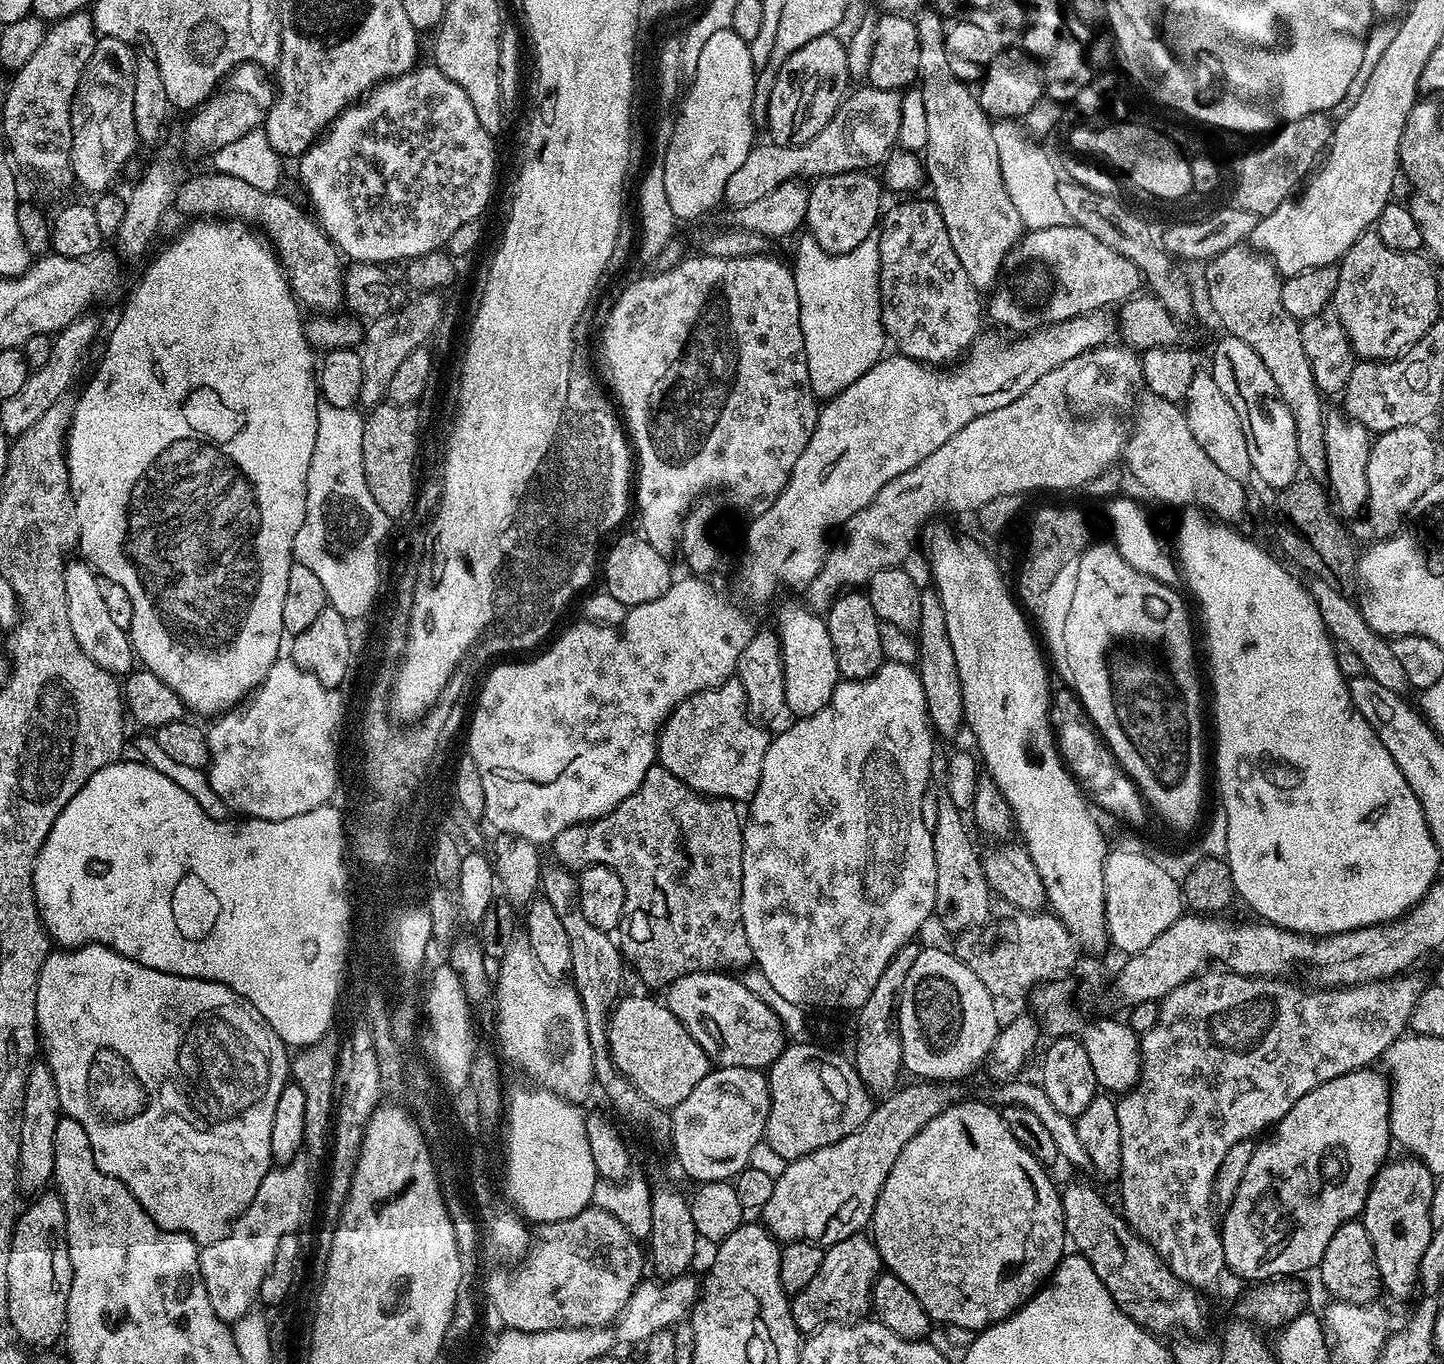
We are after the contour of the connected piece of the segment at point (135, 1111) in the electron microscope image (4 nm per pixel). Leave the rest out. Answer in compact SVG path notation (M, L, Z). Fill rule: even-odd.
M87 944L84 948L53 950L49 952L46 962L42 962L42 974L38 974L36 1026L43 1055L44 1052L48 1055L45 1056L46 1062L58 1086L61 1113L74 1118L74 1122L86 1130L98 1170L118 1178L118 1182L127 1186L142 1210L150 1214L158 1227L171 1232L185 1232L201 1246L218 1242L218 1238L226 1236L246 1206L254 1202L254 1194L258 1194L262 1178L266 1178L269 1168L273 1167L270 1134L274 1127L274 1108L278 1106L282 1090L290 1082L289 1049L264 1021L264 1016L258 1014L258 1010L244 997L217 980L166 974L150 966L142 966L105 944Z

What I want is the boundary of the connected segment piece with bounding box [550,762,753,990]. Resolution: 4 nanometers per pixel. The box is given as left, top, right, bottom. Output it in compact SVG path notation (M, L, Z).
M660 763L652 765L652 769L646 774L646 778L642 778L642 786L638 786L638 790L634 790L634 794L630 794L630 798L626 798L620 805L615 808L610 814L606 814L602 818L597 820L588 820L585 824L575 824L570 826L566 830L562 830L562 834L558 834L552 840L550 845L550 851L556 855L555 863L561 868L567 868L569 870L579 870L581 868L588 868L592 864L601 864L606 866L610 870L614 870L614 874L618 874L618 878L622 878L622 886L626 886L626 902L628 903L627 909L622 914L622 922L618 929L618 947L622 953L622 956L629 965L632 964L636 967L636 972L640 975L640 980L644 984L649 984L652 988L660 988L660 990L667 989L668 985L673 984L678 978L682 978L686 974L691 972L719 972L721 970L736 970L732 968L738 968L738 970L744 970L753 963L752 951L750 950L750 938L746 938L746 926L742 922L742 910L740 909L740 899L742 898L742 850L744 849L744 830L742 827L742 816L736 813L737 805L731 800L718 800L715 798L709 798L707 796L699 795L690 786L686 786L686 782L682 782L674 774L670 774L670 770L666 770Z

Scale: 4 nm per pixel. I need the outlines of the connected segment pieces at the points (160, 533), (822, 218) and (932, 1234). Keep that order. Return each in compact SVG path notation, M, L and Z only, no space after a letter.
M196 218L189 224L192 225L177 240L170 241L149 262L148 269L141 274L140 281L133 286L132 293L129 294L128 301L125 302L124 309L120 312L120 321L113 326L112 333L108 336L108 349L105 350L100 365L97 366L92 381L85 386L80 401L72 408L72 423L68 426L66 455L70 490L76 503L76 517L80 527L79 551L84 551L82 553L83 559L91 564L103 579L118 582L122 586L122 590L126 590L126 594L130 594L130 606L134 606L130 639L132 650L136 653L139 663L147 671L158 674L158 678L162 678L162 682L166 682L166 686L170 686L170 690L174 690L178 694L178 698L182 698L185 709L192 711L193 708L194 711L208 716L207 718L215 718L227 712L229 708L237 707L253 695L254 690L259 688L260 683L266 678L270 666L274 666L274 662L281 655L280 639L285 639L286 636L282 626L282 602L286 602L286 582L290 578L290 566L294 562L292 543L306 518L306 482L310 470L310 458L314 454L314 442L318 438L318 356L308 342L306 320L305 317L300 317L301 305L292 294L292 287L288 285L288 277L284 275L284 267L281 266L280 258L276 255L271 243L263 235L253 231L249 225L235 220Z
M871 171L843 172L833 176L821 176L809 187L806 202L806 232L812 235L817 249L832 256L844 256L848 252L863 249L868 235L877 231L882 219L880 208L880 184Z
M964 1100L953 1102L938 1118L930 1118L910 1142L906 1142L902 1154L898 1154L890 1174L886 1174L886 1182L882 1186L882 1194L878 1194L878 1202L874 1206L874 1214L870 1225L870 1239L875 1244L880 1255L883 1267L893 1272L910 1290L914 1290L914 1298L922 1302L922 1310L937 1325L953 1324L956 1328L969 1328L969 1333L975 1334L991 1324L997 1324L1005 1320L1027 1302L1031 1296L1035 1296L1041 1288L1045 1287L1046 1281L1052 1271L1060 1264L1066 1255L1066 1233L1064 1230L1064 1211L1060 1201L1061 1189L1056 1188L1054 1181L1048 1177L1049 1169L1010 1134L1010 1126L1006 1126L1004 1113L999 1107L980 1100Z

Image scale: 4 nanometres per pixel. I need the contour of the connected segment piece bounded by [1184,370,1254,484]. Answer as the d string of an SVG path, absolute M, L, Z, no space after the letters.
M1198 370L1191 379L1190 389L1184 399L1187 425L1195 441L1209 455L1217 467L1221 468L1230 478L1240 483L1247 483L1253 477L1249 447L1246 443L1245 431L1242 430L1241 419L1226 394L1218 388L1211 371Z

